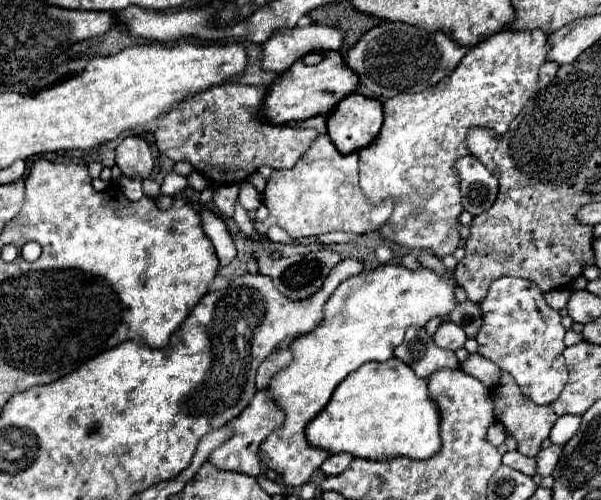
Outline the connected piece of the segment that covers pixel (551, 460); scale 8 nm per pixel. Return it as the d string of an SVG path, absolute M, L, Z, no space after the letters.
M551 444L549 448L543 448L537 454L537 474L539 476L549 476L555 470L555 466L559 462L559 456L561 456L561 450L563 450L561 446Z

